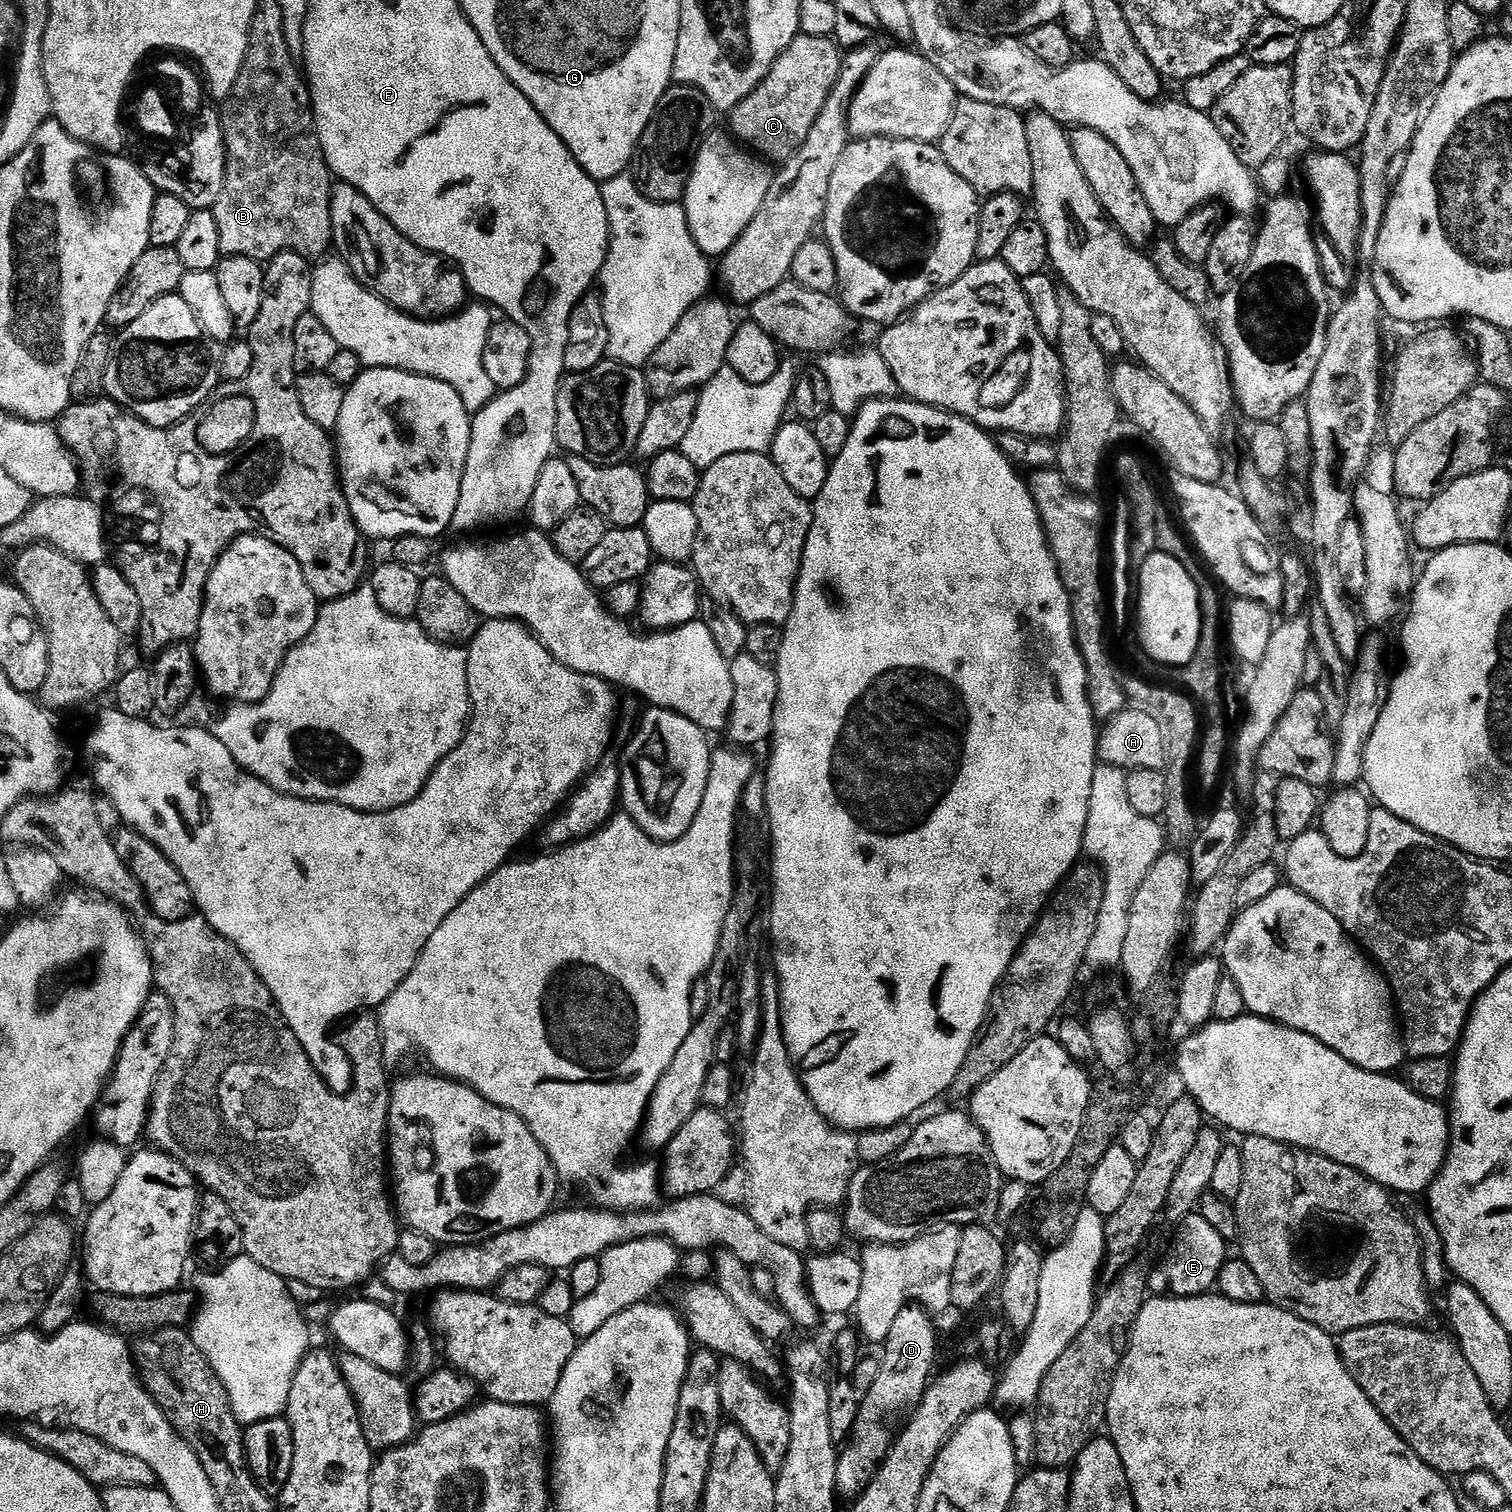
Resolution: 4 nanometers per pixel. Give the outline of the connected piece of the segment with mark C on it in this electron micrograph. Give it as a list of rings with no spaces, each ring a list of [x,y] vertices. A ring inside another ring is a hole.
[[[826,36],[796,37],[790,46],[770,66],[770,74],[730,113],[731,135],[748,152],[768,162],[787,162],[806,142],[818,113],[826,106],[834,82],[838,82],[838,70],[842,59],[841,49],[835,39]]]

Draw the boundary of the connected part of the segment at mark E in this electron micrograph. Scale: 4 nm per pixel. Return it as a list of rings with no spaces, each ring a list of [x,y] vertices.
[[[1198,1212],[1180,1220],[1175,1228],[1166,1256],[1149,1271],[1149,1293],[1176,1297],[1207,1295],[1215,1287],[1218,1273],[1228,1259],[1228,1242]]]

